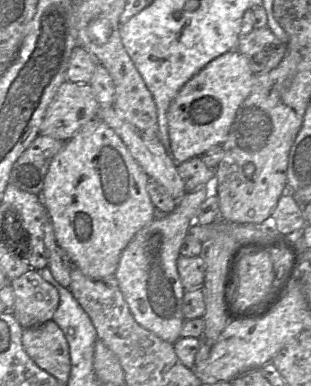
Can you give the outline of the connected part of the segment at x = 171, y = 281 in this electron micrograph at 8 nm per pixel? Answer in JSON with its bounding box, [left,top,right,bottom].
[115,187,206,344]

